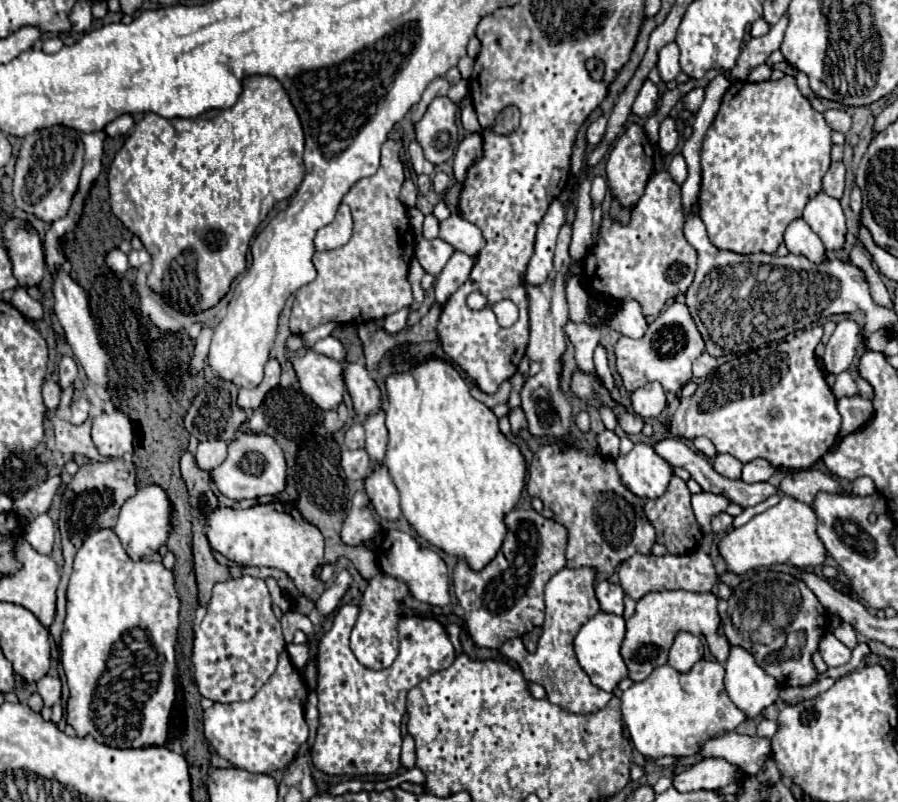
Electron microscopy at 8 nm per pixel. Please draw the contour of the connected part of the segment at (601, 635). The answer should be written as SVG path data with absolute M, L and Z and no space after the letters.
M599 612L595 614L589 622L585 622L581 626L581 630L575 636L575 654L577 660L583 668L583 672L591 678L591 684L599 686L605 692L611 692L621 678L627 676L627 666L619 654L619 646L623 642L625 636L625 620L623 616L615 616L615 614L607 614L607 612Z

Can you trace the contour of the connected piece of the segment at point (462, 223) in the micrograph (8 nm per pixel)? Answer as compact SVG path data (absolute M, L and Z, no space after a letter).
M457 214L449 216L439 224L439 238L469 256L477 256L479 250L485 246L481 230Z

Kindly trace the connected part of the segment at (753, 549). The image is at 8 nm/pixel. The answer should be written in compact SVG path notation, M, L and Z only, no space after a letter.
M783 496L777 506L765 510L763 514L757 514L739 528L731 528L725 536L721 536L717 548L727 564L727 570L733 574L745 574L749 570L771 564L789 564L797 568L819 566L825 562L827 554L823 542L815 534L815 524L817 518L809 504Z

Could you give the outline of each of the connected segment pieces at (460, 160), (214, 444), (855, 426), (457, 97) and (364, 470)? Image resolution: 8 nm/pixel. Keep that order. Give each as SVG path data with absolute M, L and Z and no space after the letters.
M471 132L461 140L461 144L459 144L459 148L457 148L454 155L454 177L459 183L463 184L469 166L479 156L481 156L481 136L477 132Z
M205 440L199 444L197 454L195 454L199 468L205 472L219 466L225 460L225 456L227 456L225 440Z
M859 394L853 396L853 398L841 398L839 400L839 412L841 412L841 418L843 418L841 432L839 432L841 438L845 438L851 432L865 428L865 424L869 424L869 420L871 420L867 416L873 414L869 400L863 400Z
M461 79L456 85L450 87L447 93L447 97L451 101L458 103L464 97L466 97L467 93L468 93L467 81Z
M343 450L341 452L341 466L345 470L345 476L351 480L363 480L369 474L371 460L365 450Z

